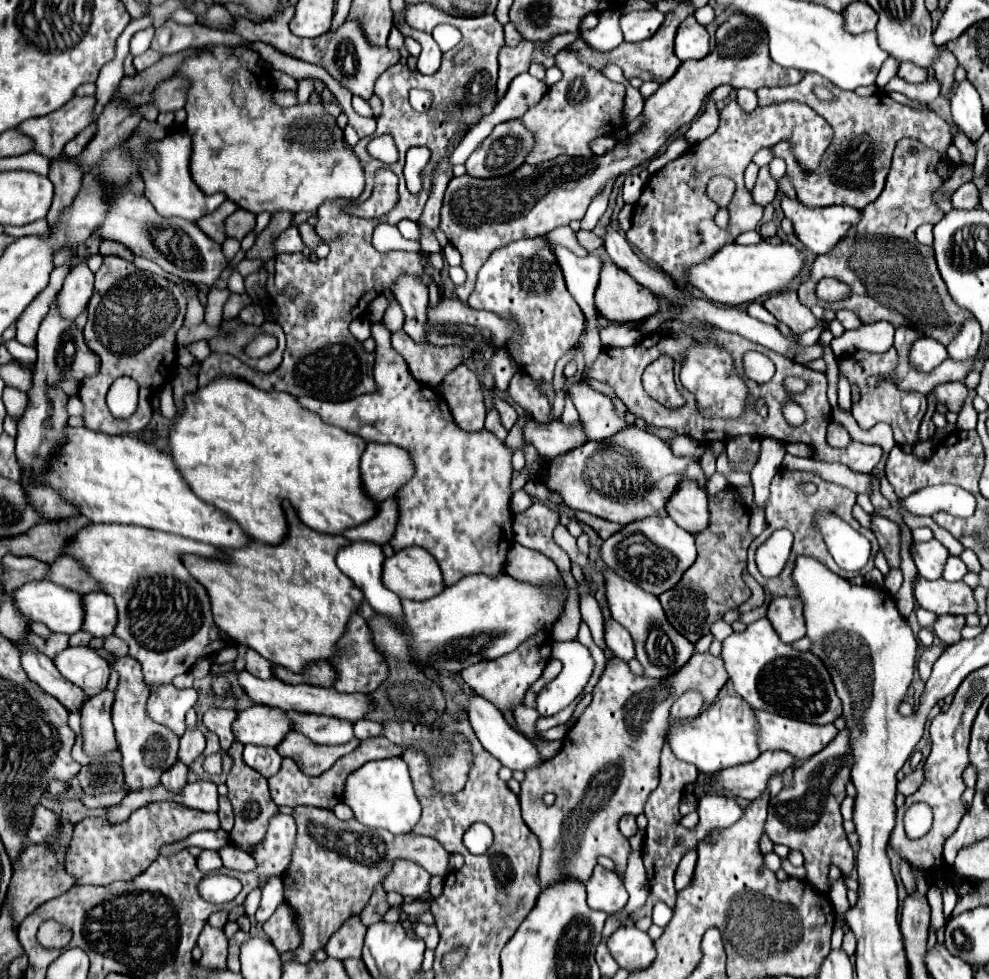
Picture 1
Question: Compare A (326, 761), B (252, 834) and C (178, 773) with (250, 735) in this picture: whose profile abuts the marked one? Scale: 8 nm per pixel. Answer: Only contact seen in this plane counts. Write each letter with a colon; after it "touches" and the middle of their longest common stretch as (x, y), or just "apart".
A: touches (285, 737)
B: touches (239, 742)
C: apart

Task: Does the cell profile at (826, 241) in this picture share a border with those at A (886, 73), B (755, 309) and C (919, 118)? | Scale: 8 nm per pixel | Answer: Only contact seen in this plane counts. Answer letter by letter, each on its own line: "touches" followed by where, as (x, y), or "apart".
A: apart
B: apart
C: touches (829, 205)

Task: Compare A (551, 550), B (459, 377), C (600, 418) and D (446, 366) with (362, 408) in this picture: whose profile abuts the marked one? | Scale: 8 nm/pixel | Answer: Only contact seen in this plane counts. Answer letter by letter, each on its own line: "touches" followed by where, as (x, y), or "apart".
A: touches (512, 528)
B: touches (453, 417)
C: apart
D: touches (406, 363)

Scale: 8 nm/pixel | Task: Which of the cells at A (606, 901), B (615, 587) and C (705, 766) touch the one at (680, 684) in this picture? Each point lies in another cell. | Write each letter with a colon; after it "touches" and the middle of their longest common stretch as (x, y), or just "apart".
A: touches (591, 874)
B: touches (672, 672)
C: touches (713, 701)

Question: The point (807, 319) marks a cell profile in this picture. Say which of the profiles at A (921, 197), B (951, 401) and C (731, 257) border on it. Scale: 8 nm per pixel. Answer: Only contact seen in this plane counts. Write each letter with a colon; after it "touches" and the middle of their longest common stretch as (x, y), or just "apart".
A: touches (801, 301)
B: apart
C: touches (773, 293)

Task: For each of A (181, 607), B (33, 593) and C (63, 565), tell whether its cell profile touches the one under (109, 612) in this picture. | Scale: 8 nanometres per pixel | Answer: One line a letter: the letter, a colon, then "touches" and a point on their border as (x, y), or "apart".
A: touches (116, 608)
B: touches (83, 610)
C: touches (92, 592)

